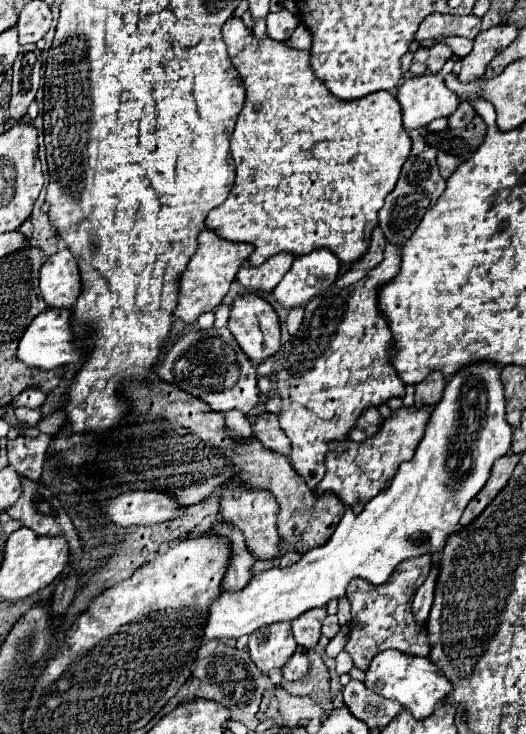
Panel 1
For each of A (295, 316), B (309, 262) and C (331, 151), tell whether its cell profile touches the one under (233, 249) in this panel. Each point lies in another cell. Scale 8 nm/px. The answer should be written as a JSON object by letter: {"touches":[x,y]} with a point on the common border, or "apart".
{"A":"apart","B":"apart","C":{"touches":[234,241]}}

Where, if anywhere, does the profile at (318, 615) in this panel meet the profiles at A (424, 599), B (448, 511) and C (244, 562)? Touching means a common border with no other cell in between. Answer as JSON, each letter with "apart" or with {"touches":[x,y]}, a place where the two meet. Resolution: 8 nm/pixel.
{"A":"apart","B":{"touches":[307,611]},"C":"apart"}

